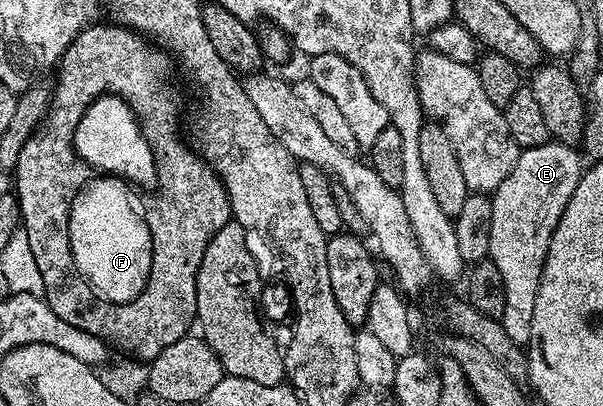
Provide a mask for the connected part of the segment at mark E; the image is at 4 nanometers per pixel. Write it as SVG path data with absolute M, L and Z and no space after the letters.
M548 142L536 148L524 148L516 159L504 181L493 191L491 205L491 229L489 230L489 258L501 270L501 282L505 282L505 310L501 321L505 334L512 339L515 346L530 345L531 323L533 322L533 306L537 302L537 290L543 277L543 263L549 250L549 242L553 238L553 230L569 202L573 198L573 190L577 190L579 177L583 175L584 165L579 165L581 156L570 144Z

